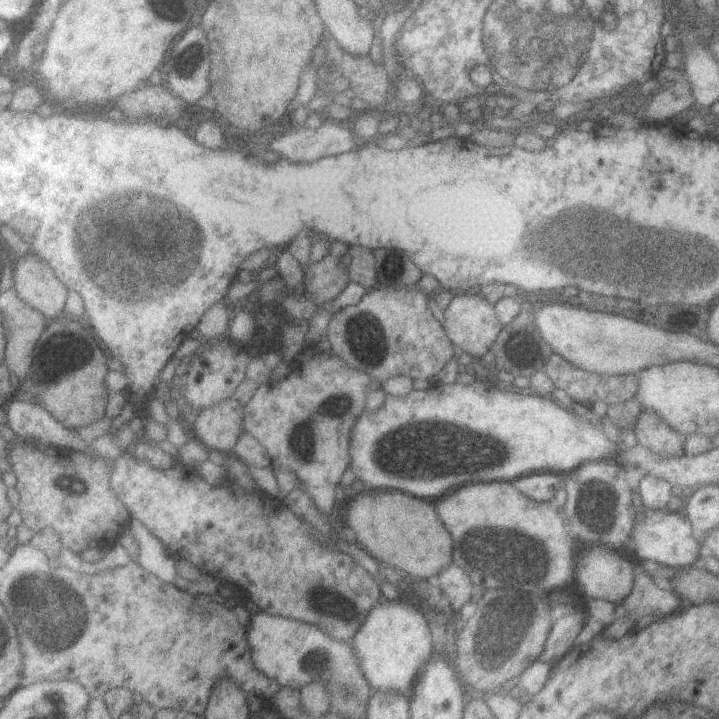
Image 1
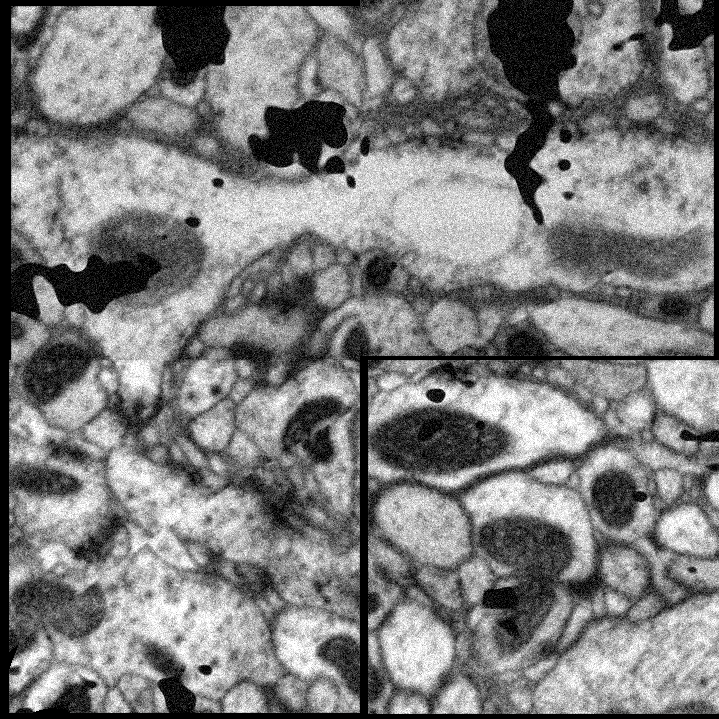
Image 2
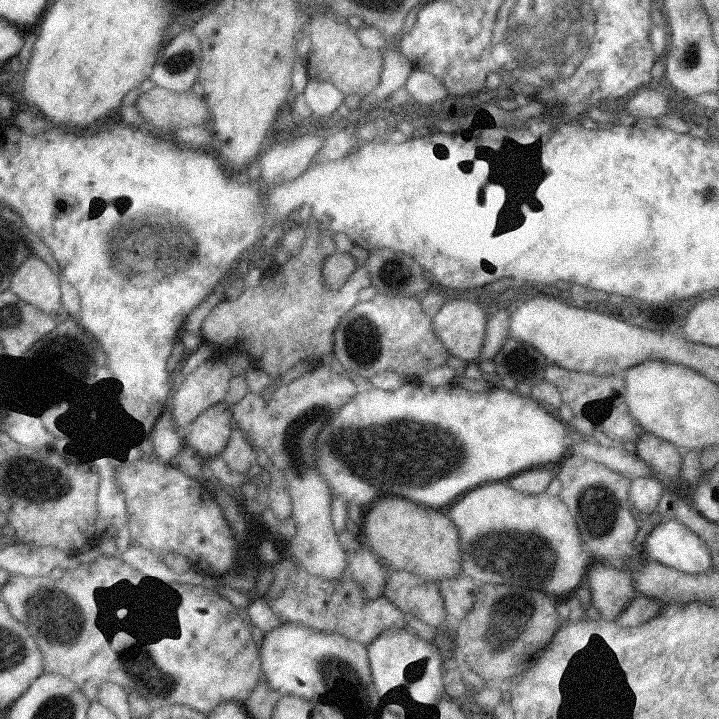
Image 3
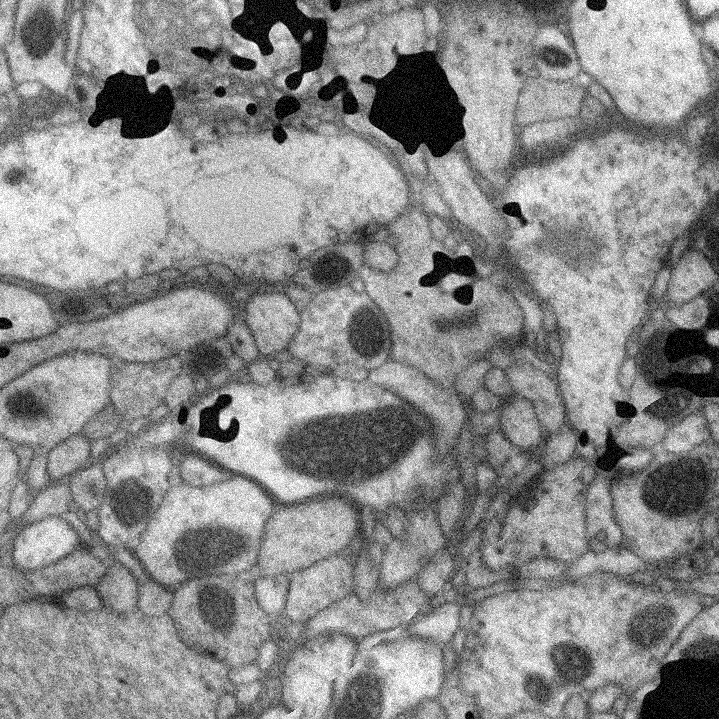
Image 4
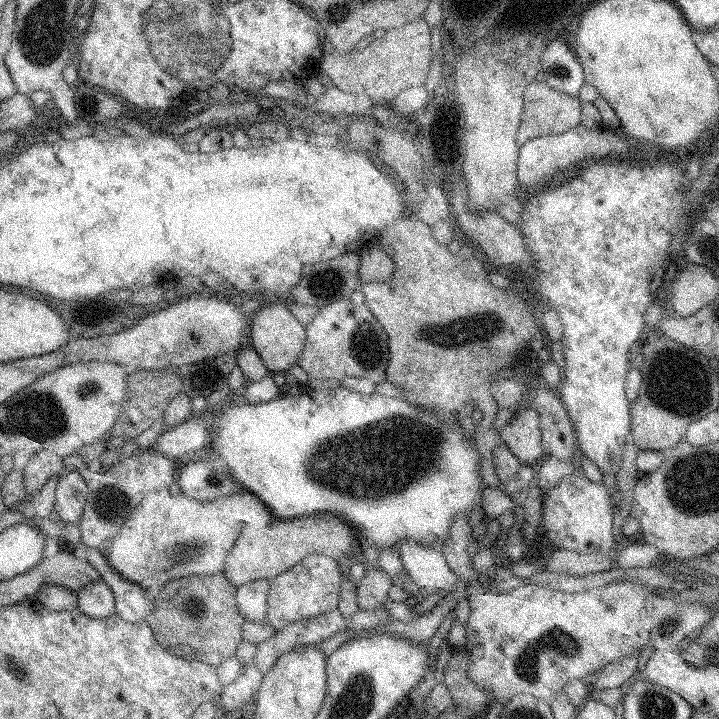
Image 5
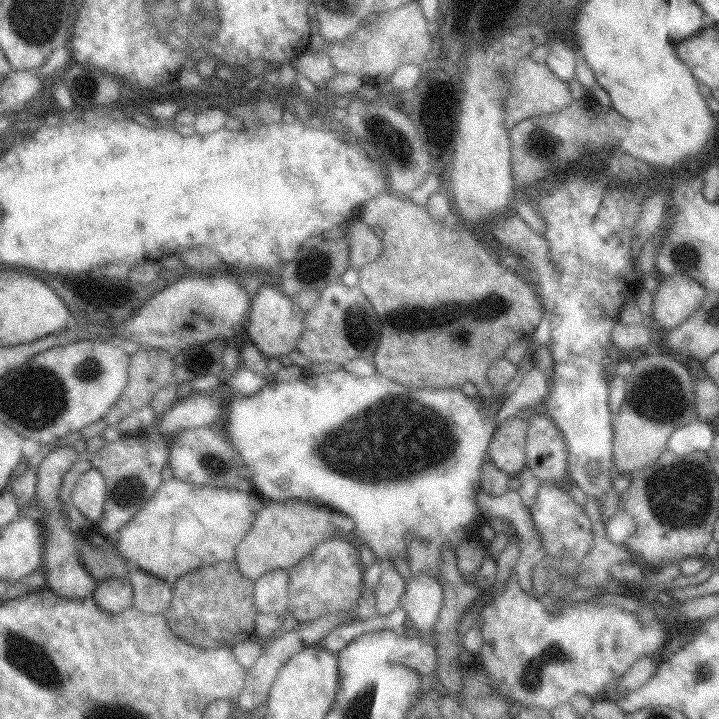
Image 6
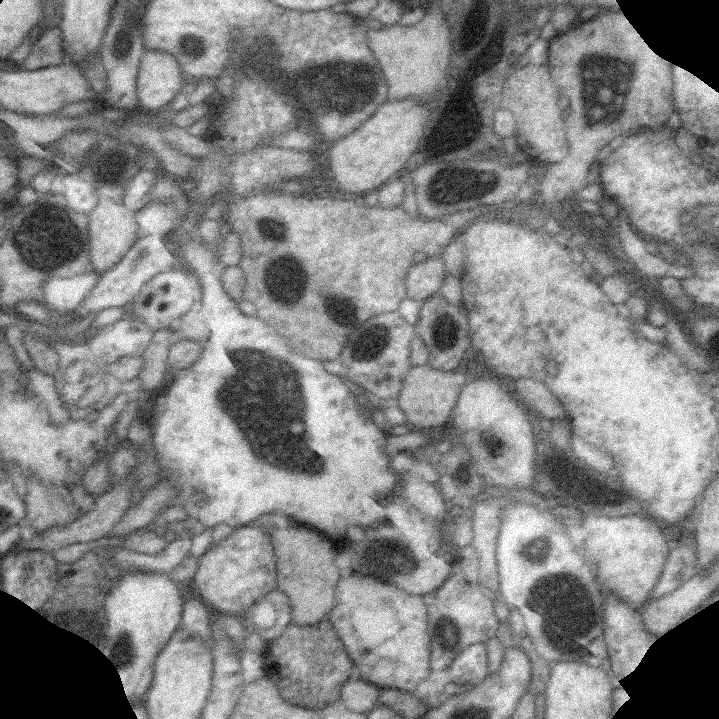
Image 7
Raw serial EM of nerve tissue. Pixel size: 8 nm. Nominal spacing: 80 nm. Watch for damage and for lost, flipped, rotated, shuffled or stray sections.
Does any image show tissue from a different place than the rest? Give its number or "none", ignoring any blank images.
none

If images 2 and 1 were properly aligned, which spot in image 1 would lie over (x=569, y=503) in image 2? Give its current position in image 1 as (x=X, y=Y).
(x=552, y=514)

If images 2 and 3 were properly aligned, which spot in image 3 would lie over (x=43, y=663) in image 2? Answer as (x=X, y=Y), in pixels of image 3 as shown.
(x=26, y=675)

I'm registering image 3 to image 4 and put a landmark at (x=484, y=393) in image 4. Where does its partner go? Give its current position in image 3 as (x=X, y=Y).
(x=244, y=401)

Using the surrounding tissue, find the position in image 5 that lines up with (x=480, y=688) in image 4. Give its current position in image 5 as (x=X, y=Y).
(x=478, y=676)

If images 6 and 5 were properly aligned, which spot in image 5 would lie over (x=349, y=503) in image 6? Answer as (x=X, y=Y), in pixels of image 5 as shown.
(x=355, y=521)

